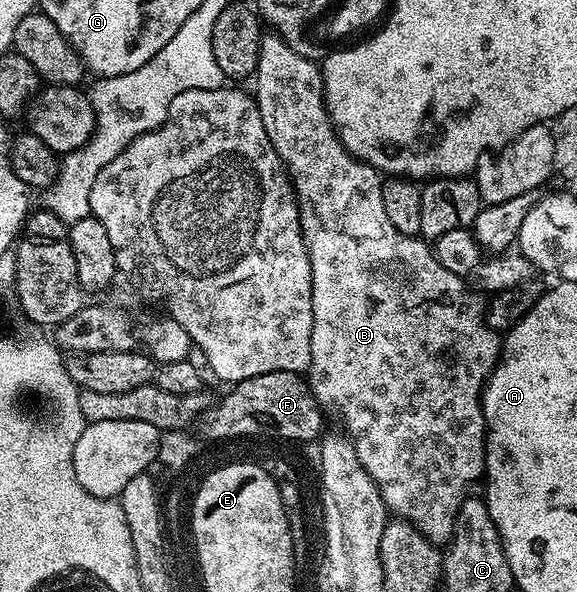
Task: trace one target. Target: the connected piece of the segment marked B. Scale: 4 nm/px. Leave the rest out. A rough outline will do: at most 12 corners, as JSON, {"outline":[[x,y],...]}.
{"outline":[[317,61],[254,99],[312,275],[308,387],[389,513],[447,545],[484,475],[501,337]]}

